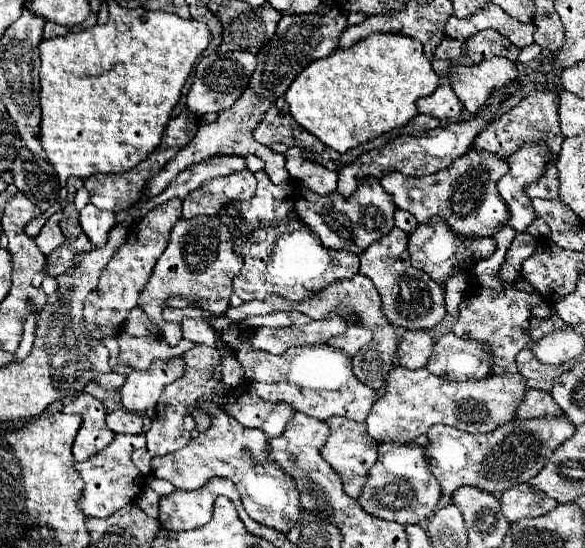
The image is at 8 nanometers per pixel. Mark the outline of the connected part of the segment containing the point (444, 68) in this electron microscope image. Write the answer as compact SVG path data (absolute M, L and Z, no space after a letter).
M434 60L432 62L434 70L438 72L440 76L440 86L436 88L434 94L430 96L424 96L424 98L418 98L418 112L420 114L428 114L428 116L434 116L438 120L454 120L462 114L464 106L462 102L458 100L458 96L454 94L452 90L452 84L450 84L450 76L448 76L448 70L452 66L452 62L446 62L446 60Z

